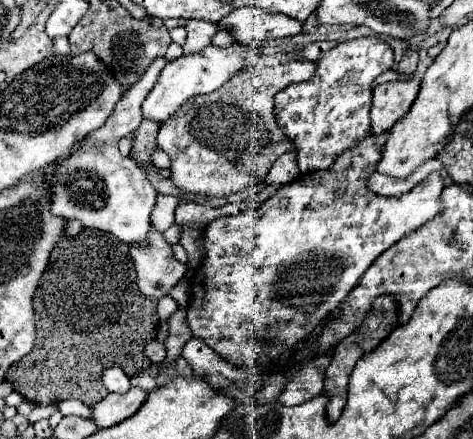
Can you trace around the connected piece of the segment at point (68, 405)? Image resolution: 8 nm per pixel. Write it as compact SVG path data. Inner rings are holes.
M72 399L60 401L60 403L58 403L58 411L60 411L62 415L78 415L78 417L84 417L84 419L92 419L90 407L84 405L82 401L72 401Z

